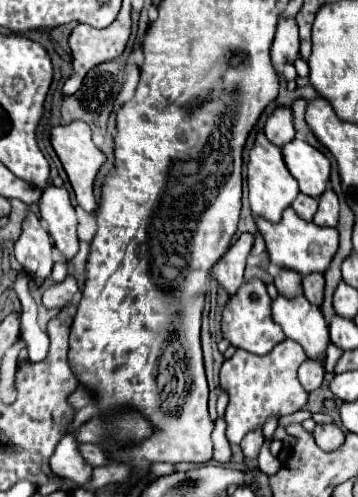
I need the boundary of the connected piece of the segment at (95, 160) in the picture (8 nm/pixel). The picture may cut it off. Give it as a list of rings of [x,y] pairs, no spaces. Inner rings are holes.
[[[71,121],[67,125],[57,125],[49,131],[49,139],[51,145],[69,177],[69,183],[75,191],[77,203],[81,209],[93,213],[95,211],[95,193],[93,193],[93,179],[97,175],[97,171],[101,169],[101,165],[105,163],[105,155],[95,147],[95,143],[91,141],[91,129],[85,121]]]

